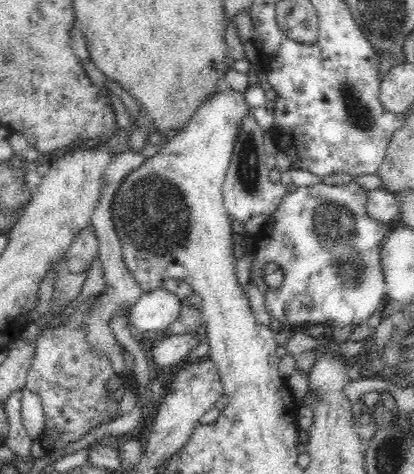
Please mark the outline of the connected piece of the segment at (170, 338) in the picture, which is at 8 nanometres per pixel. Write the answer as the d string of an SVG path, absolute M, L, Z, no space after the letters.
M197 331L193 333L177 334L177 335L167 335L163 336L163 340L155 340L154 346L152 347L151 354L153 355L153 360L155 361L155 366L158 370L162 370L171 365L177 364L191 352L200 342L206 342L206 340L199 341L197 339Z

